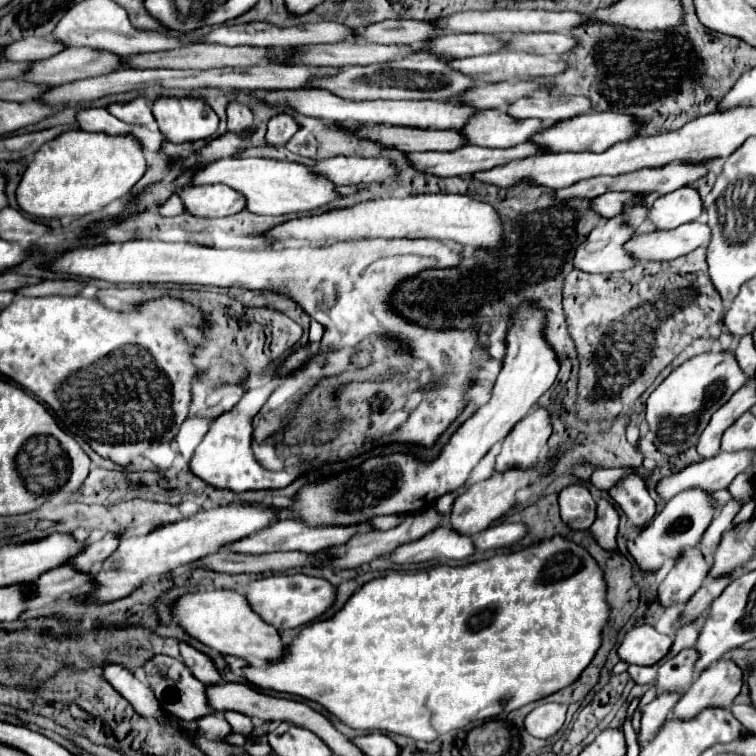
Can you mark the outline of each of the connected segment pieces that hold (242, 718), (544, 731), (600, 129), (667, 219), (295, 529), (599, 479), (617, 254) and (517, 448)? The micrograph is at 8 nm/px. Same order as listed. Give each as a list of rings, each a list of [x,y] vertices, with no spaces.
[[[225,711],[225,713],[221,713],[221,715],[225,717],[225,721],[231,725],[231,729],[233,729],[235,733],[245,733],[245,735],[251,733],[253,721],[251,721],[247,715],[241,715],[241,713],[237,713],[237,711]]]
[[[543,703],[539,707],[535,707],[523,721],[523,727],[529,731],[529,735],[533,737],[541,737],[541,739],[549,739],[551,735],[555,735],[563,721],[565,721],[565,711],[567,705],[559,705],[559,703]]]
[[[585,113],[579,117],[571,117],[565,121],[553,123],[553,127],[545,127],[541,135],[533,135],[531,143],[541,143],[541,147],[549,147],[549,153],[561,151],[593,151],[601,153],[619,141],[627,141],[635,135],[635,119],[619,113]]]
[[[693,187],[675,189],[669,195],[661,195],[649,207],[647,221],[657,229],[673,229],[683,223],[695,221],[701,215],[703,203]]]
[[[287,519],[287,521],[279,521],[275,525],[271,525],[269,529],[263,529],[263,531],[257,531],[241,541],[235,541],[235,543],[229,543],[225,545],[227,549],[231,549],[233,553],[277,553],[277,551],[305,551],[305,553],[317,553],[325,547],[333,547],[333,545],[341,545],[345,543],[351,535],[355,535],[359,529],[357,527],[307,527],[305,523],[301,521],[295,521],[295,519]]]
[[[599,469],[591,475],[591,483],[597,489],[611,489],[619,479],[625,479],[625,469]]]
[[[621,217],[607,219],[587,235],[581,247],[577,247],[573,255],[573,267],[589,273],[613,273],[631,269],[637,261],[623,251],[623,243],[631,237],[633,231],[635,229],[621,223]]]
[[[535,409],[505,437],[503,447],[495,457],[495,471],[501,473],[509,467],[535,467],[537,459],[543,457],[549,435],[549,413],[545,409]]]

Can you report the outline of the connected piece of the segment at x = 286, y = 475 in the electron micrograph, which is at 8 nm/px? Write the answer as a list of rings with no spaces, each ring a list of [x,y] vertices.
[[[297,369],[293,373],[285,373],[285,375],[277,375],[273,379],[269,379],[265,385],[251,389],[243,395],[243,399],[229,411],[219,415],[211,427],[209,433],[203,437],[203,441],[199,443],[199,447],[195,449],[193,457],[191,457],[191,471],[201,477],[203,481],[207,481],[209,485],[217,487],[217,489],[231,489],[235,493],[243,493],[249,489],[281,489],[285,485],[289,485],[297,475],[291,475],[291,471],[269,471],[265,469],[251,451],[251,435],[253,435],[253,417],[261,411],[261,407],[267,403],[269,395],[283,385],[287,379],[297,377],[303,369]]]

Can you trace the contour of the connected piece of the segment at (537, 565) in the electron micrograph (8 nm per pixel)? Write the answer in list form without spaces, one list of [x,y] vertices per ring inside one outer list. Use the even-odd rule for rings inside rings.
[[[563,537],[545,539],[537,545],[529,545],[521,551],[515,551],[511,555],[495,555],[491,559],[475,561],[461,567],[431,567],[420,569],[410,573],[389,573],[385,577],[373,579],[365,583],[361,589],[353,593],[353,597],[345,603],[345,607],[335,613],[327,621],[317,621],[309,627],[305,627],[297,641],[289,645],[289,655],[273,663],[269,669],[259,667],[247,667],[245,677],[263,689],[273,689],[279,693],[299,695],[305,699],[311,699],[319,705],[323,705],[331,715],[335,715],[341,723],[349,725],[351,729],[381,729],[391,731],[397,735],[405,735],[417,741],[435,741],[439,735],[449,733],[451,729],[459,729],[471,721],[481,721],[489,717],[497,717],[501,713],[511,713],[527,703],[539,701],[551,693],[561,691],[569,683],[575,683],[581,671],[593,661],[593,655],[601,647],[601,635],[603,627],[609,621],[609,603],[605,599],[605,581],[601,579],[601,567],[597,567],[593,555],[589,555],[587,549],[575,543],[567,543]]]

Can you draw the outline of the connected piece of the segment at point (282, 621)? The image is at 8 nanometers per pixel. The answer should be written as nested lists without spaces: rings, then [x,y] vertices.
[[[271,575],[249,583],[245,597],[267,623],[285,631],[307,625],[325,615],[335,605],[335,585],[311,575]]]

